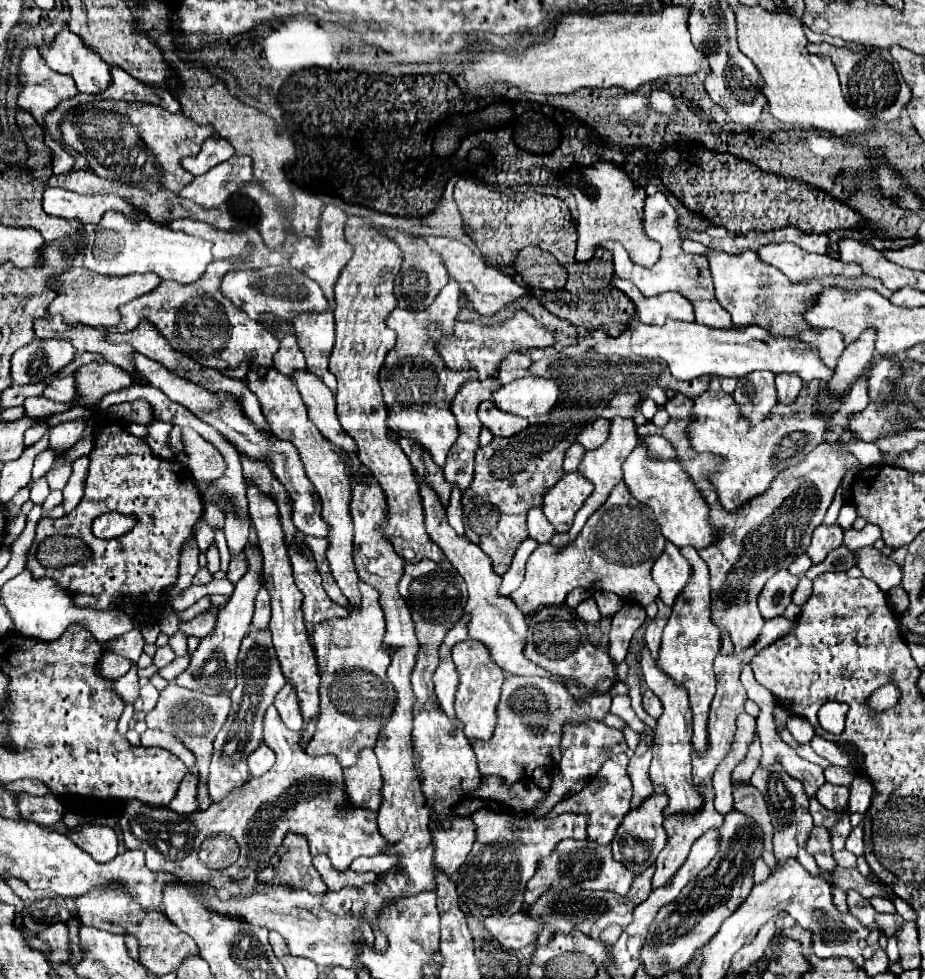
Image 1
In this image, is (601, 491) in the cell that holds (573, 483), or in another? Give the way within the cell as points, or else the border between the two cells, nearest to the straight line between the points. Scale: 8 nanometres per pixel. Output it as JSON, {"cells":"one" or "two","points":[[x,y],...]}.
{"cells":"two","points":[[555,532],[567,533],[568,527],[574,524],[577,512],[582,508],[586,499],[594,490],[594,486],[590,481],[576,472]]}

